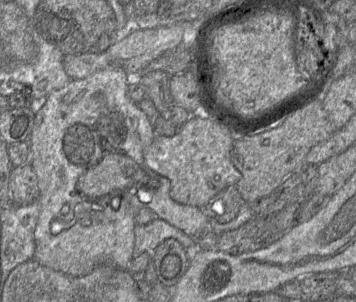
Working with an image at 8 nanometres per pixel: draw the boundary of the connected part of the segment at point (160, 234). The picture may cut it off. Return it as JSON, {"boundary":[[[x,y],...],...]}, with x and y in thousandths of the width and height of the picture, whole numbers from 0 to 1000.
{"boundary":[[[438,722],[407,745],[379,742],[376,778],[374,851],[410,834],[421,841],[424,861],[435,821],[475,788],[497,795],[520,821],[545,821],[551,828],[551,801],[542,788],[449,722]]]}

